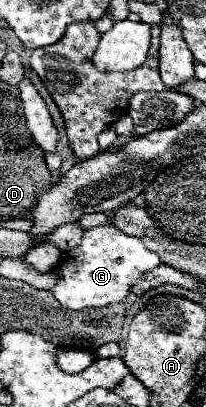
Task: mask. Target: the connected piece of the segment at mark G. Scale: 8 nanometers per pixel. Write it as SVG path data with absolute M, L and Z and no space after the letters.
M112 225L92 227L84 233L82 243L74 251L62 253L58 263L58 283L50 293L66 309L90 309L104 307L110 303L122 301L138 279L160 265L160 257L148 251L140 239L132 239L122 231L116 231Z

